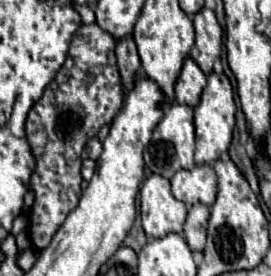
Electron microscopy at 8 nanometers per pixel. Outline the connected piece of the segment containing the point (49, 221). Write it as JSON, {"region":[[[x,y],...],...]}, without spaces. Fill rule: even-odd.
{"region":[[[96,23],[82,25],[74,33],[68,57],[66,57],[62,69],[58,71],[56,79],[44,89],[42,97],[36,101],[36,105],[28,113],[26,137],[28,137],[28,143],[32,147],[32,153],[36,157],[36,169],[34,169],[32,179],[30,179],[30,187],[34,189],[36,199],[32,205],[28,233],[32,239],[32,247],[36,247],[40,251],[46,249],[46,245],[50,245],[52,235],[58,231],[58,227],[62,225],[66,215],[80,201],[80,195],[82,195],[82,187],[80,187],[80,183],[82,183],[82,175],[80,175],[82,157],[80,155],[82,155],[86,141],[96,137],[102,125],[110,125],[114,121],[114,117],[118,115],[118,109],[122,107],[124,93],[122,93],[122,81],[118,77],[114,47],[116,47],[114,37],[108,35],[106,31],[102,31]]]}

